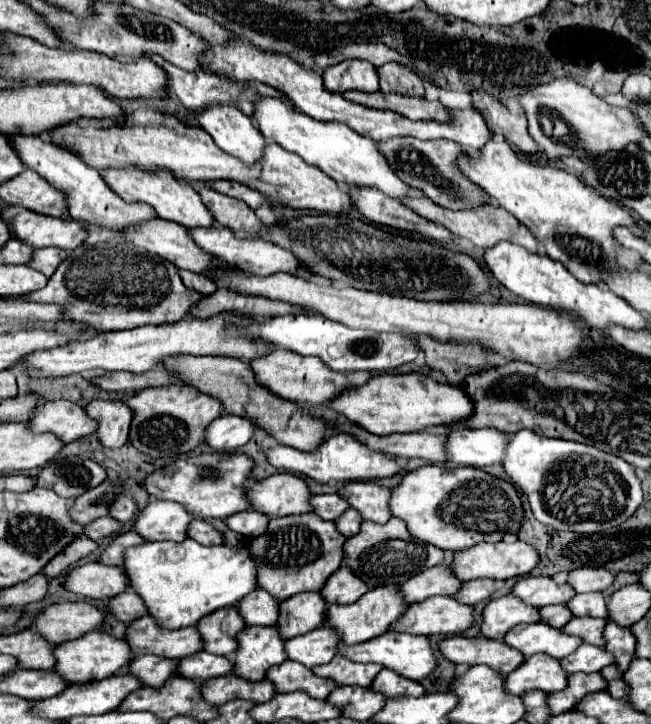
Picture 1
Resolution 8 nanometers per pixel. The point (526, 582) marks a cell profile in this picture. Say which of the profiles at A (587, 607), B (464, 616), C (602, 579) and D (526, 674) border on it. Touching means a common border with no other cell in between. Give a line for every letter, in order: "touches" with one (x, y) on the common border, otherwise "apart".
A: touches (570, 599)
B: apart
C: touches (571, 587)
D: apart

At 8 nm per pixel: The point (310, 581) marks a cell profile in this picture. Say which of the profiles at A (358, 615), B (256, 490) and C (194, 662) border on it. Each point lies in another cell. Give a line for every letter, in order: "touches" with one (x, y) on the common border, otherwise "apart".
A: apart
B: touches (291, 514)
C: apart

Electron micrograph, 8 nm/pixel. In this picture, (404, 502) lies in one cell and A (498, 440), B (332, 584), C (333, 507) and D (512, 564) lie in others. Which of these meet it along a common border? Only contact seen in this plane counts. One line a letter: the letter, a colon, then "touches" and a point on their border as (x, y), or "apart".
A: touches (463, 465)
B: apart
C: apart
D: touches (479, 543)

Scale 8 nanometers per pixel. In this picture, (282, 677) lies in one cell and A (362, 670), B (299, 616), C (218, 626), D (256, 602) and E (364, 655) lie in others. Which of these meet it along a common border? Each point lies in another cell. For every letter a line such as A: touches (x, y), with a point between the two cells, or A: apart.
A: touches (323, 677)
B: apart
C: apart
D: apart
E: apart

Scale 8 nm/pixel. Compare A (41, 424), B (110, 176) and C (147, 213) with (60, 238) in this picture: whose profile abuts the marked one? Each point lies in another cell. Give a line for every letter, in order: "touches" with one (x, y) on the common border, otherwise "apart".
A: apart
B: apart
C: touches (74, 219)

